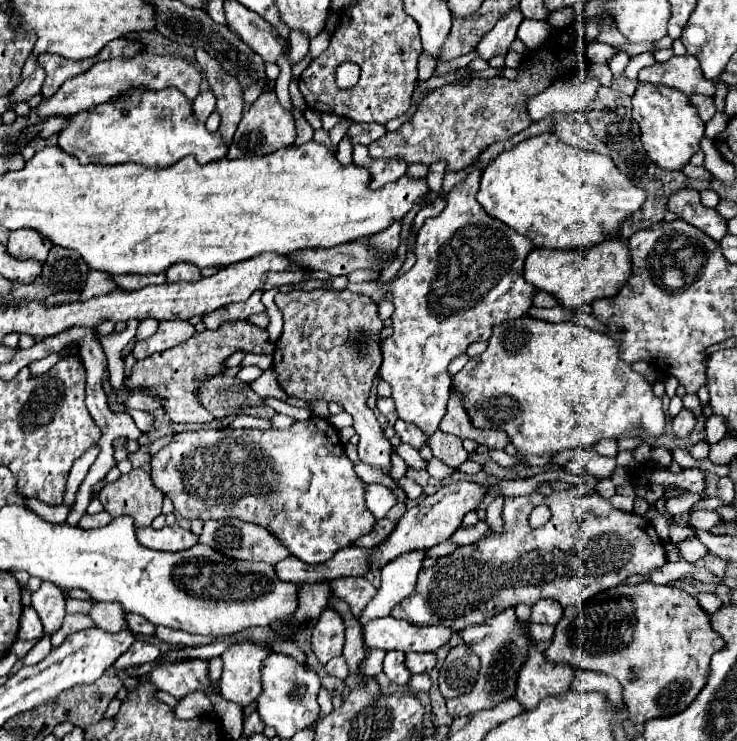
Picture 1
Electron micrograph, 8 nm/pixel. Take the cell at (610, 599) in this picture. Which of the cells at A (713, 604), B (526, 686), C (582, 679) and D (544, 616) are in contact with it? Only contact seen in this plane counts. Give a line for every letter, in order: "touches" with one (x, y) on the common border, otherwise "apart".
A: touches (702, 606)
B: touches (556, 662)
C: touches (609, 675)
D: touches (561, 618)

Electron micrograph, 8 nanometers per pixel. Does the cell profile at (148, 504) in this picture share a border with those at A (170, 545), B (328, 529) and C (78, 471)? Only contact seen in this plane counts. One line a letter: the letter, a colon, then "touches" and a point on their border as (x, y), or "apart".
A: touches (143, 527)
B: touches (155, 486)
C: apart

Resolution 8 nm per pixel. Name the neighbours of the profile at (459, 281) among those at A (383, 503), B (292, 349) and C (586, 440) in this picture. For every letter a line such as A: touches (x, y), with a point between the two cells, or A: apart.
A: apart
B: touches (380, 356)
C: touches (501, 323)

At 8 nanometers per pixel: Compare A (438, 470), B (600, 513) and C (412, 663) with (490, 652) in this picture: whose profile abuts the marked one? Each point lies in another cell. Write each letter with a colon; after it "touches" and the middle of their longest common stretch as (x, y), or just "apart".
A: apart
B: touches (486, 619)
C: apart

